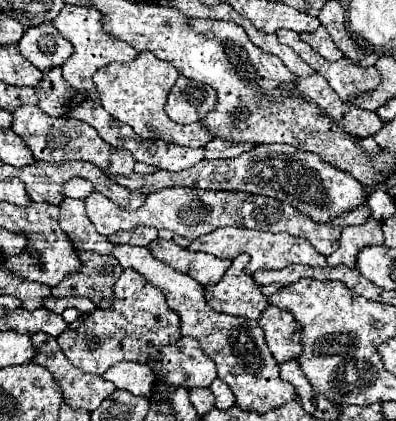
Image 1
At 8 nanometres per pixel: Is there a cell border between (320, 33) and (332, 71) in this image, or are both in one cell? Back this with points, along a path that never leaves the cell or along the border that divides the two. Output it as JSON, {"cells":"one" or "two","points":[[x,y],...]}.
{"cells":"two","points":[[300,35],[301,40],[319,52],[325,60],[336,62],[344,57]]}

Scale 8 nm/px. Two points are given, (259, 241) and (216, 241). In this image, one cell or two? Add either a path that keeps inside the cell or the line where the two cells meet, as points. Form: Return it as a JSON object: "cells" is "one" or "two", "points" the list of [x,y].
{"cells":"one","points":[[244,248]]}

